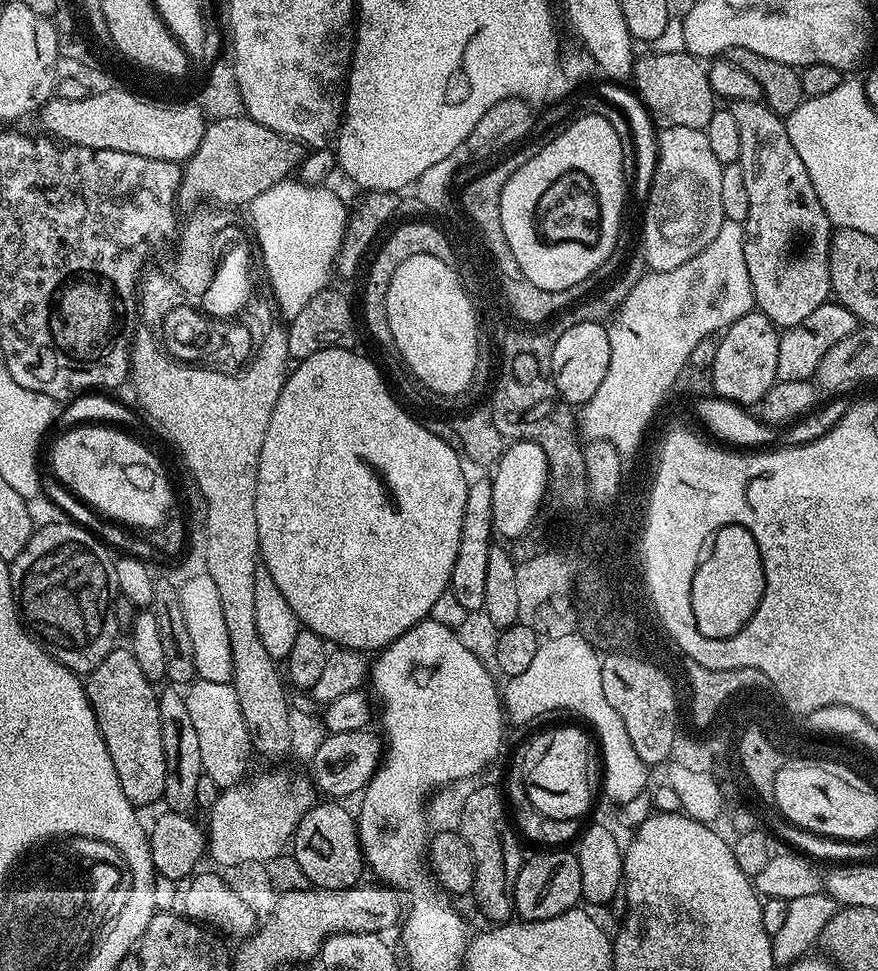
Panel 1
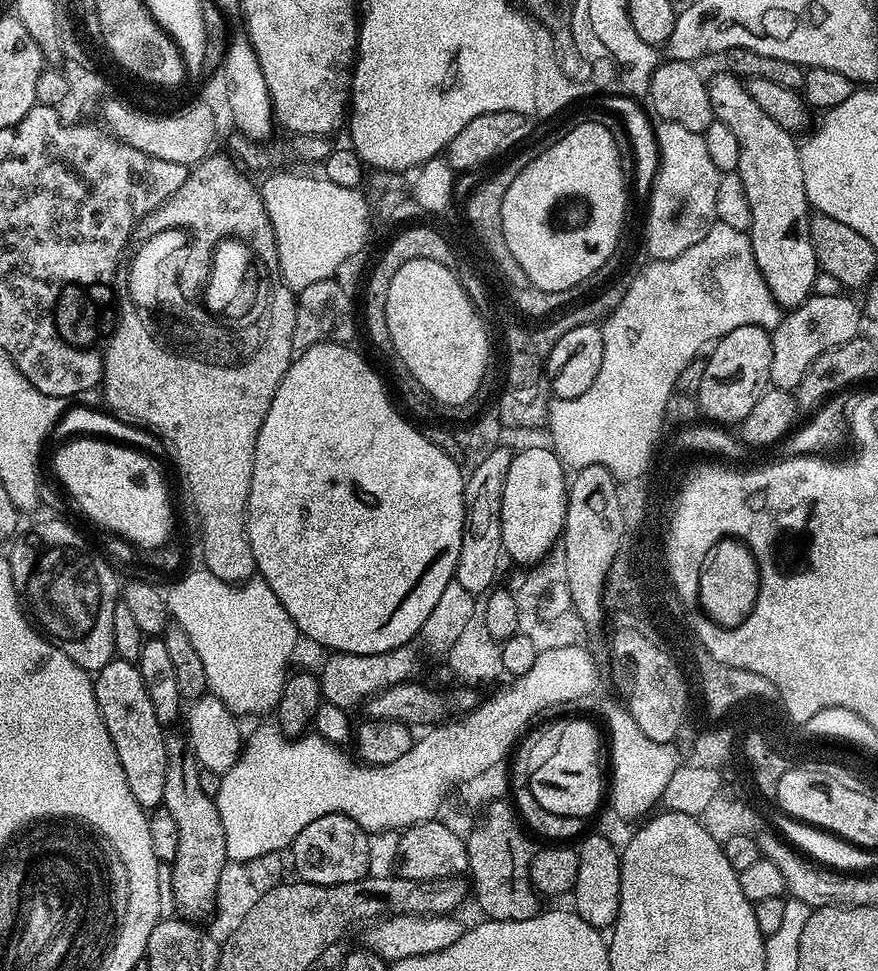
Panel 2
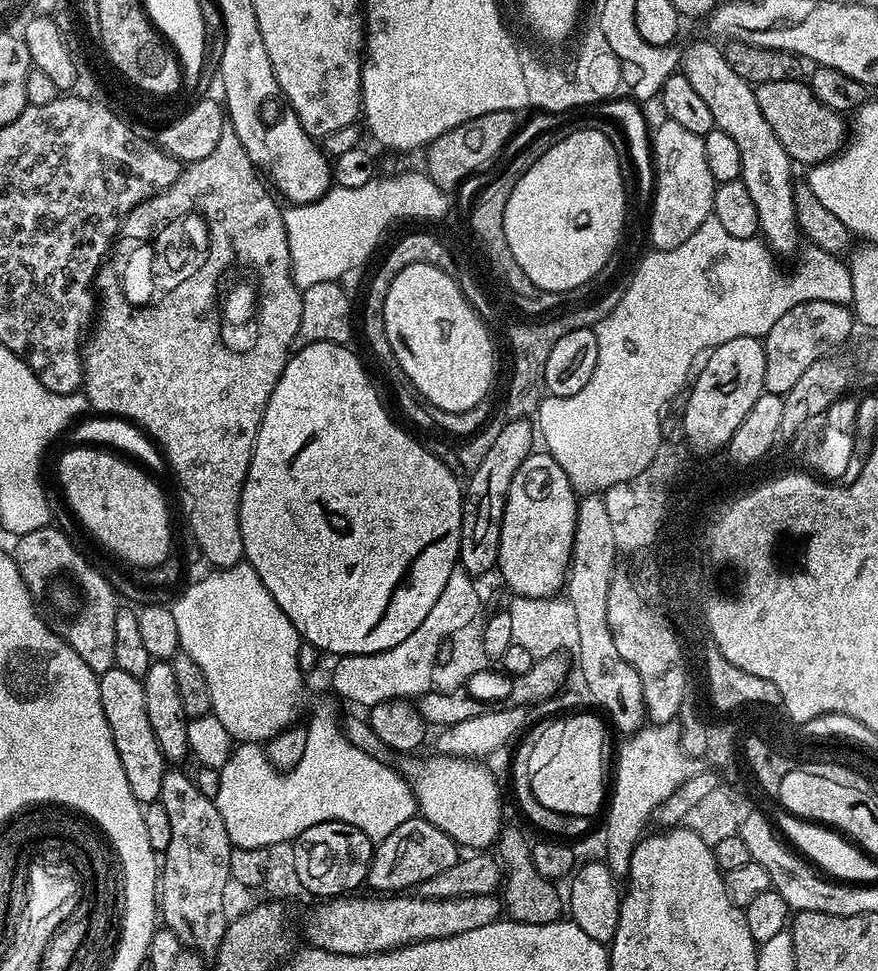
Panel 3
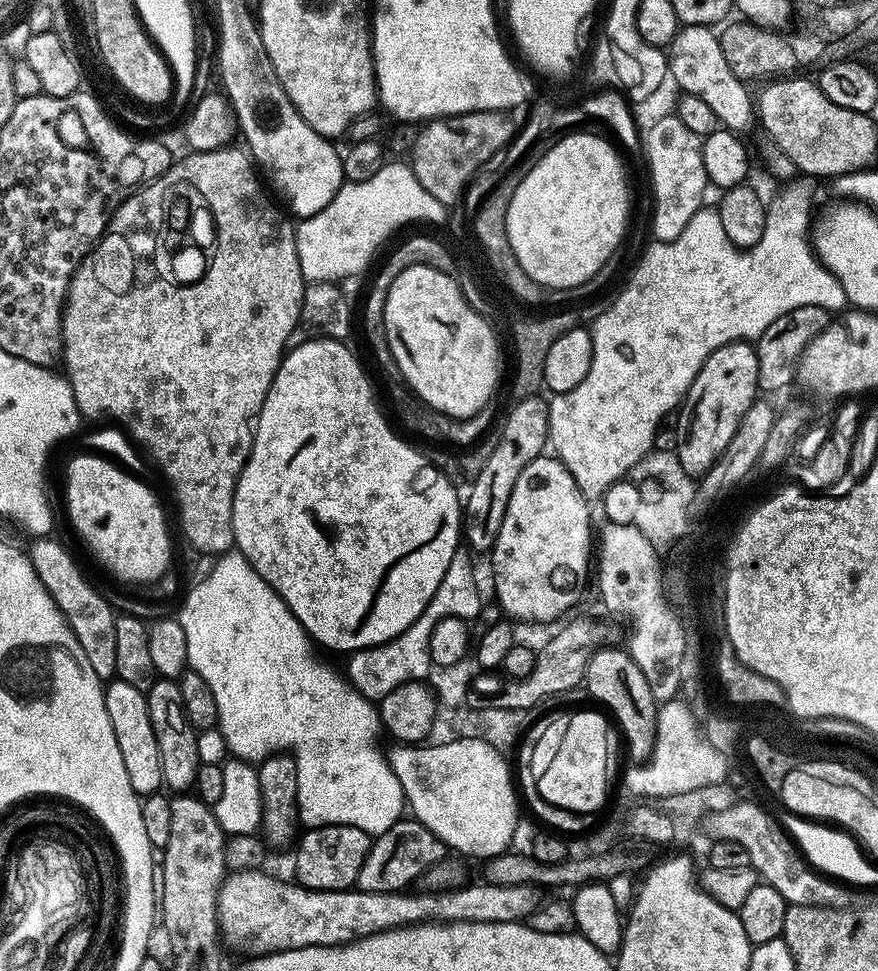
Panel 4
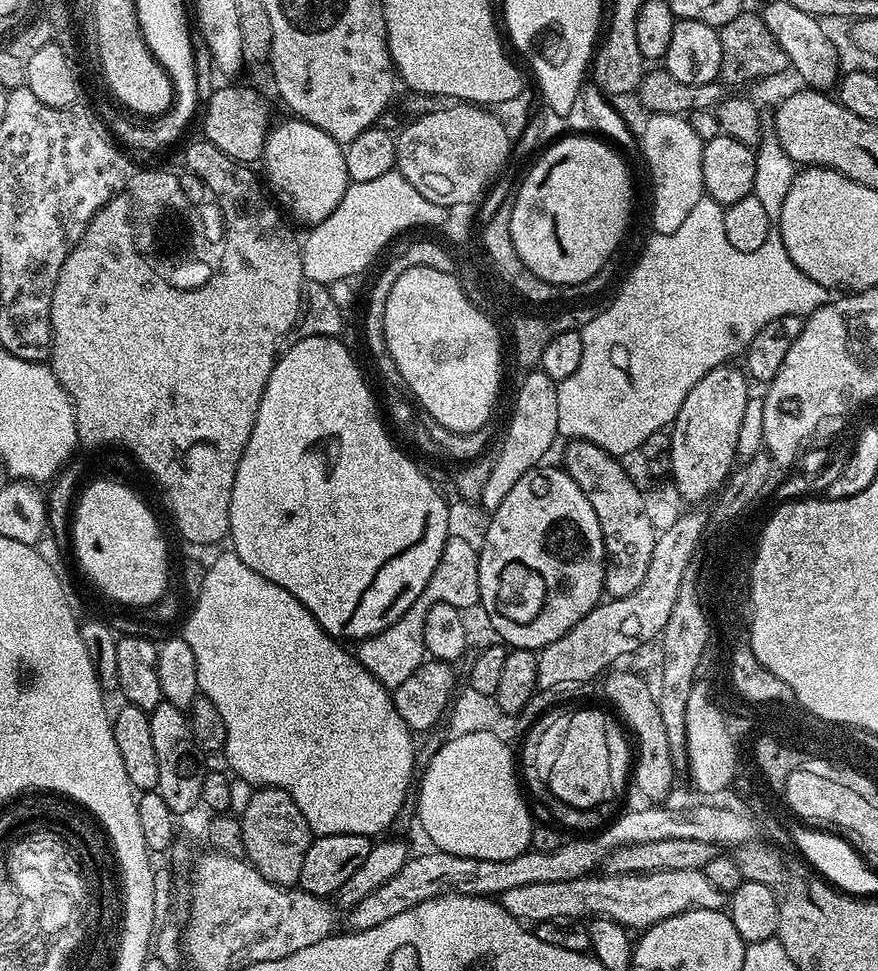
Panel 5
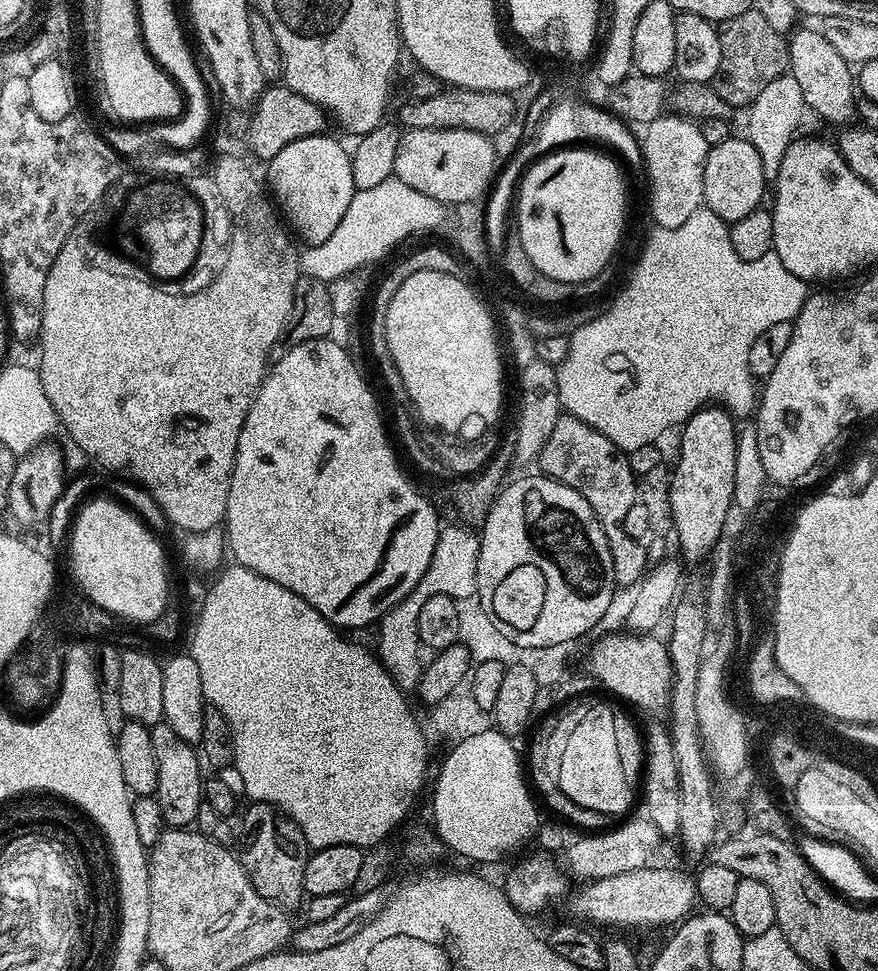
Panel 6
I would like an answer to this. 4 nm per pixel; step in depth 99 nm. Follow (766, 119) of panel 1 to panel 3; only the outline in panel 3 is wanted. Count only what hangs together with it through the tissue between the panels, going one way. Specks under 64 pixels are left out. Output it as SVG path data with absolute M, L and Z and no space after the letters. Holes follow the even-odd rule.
M696 40L682 52L682 71L690 78L690 86L694 86L706 106L710 106L716 127L738 142L738 151L742 154L740 179L746 190L750 190L750 198L758 209L759 235L777 257L790 255L796 243L802 240L802 233L796 226L796 192L792 188L794 161L782 142L778 142L774 130L770 130L770 122L762 118L753 85L738 78L738 74L730 70L730 62L726 62L723 51L708 40Z

